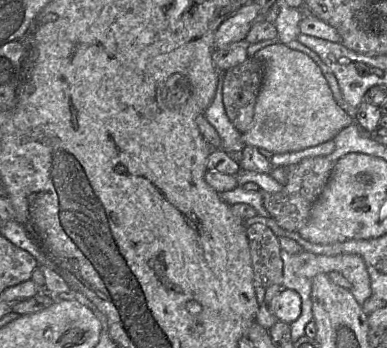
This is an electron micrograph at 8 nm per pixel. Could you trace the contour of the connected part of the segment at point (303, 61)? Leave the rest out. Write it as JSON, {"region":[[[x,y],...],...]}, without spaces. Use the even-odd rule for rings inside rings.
{"region":[[[277,42],[251,57],[263,64],[264,78],[255,104],[253,122],[241,136],[245,146],[263,148],[273,154],[301,151],[334,140],[342,129],[353,123],[353,118],[335,101],[320,67],[307,54]]]}

